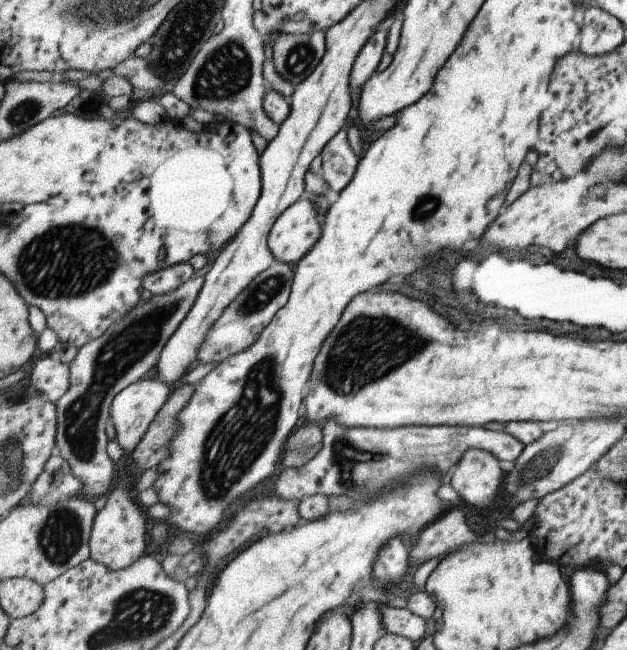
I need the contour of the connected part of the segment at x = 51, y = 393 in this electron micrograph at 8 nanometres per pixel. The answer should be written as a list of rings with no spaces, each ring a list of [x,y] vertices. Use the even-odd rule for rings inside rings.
[[[47,355],[46,358],[38,360],[32,368],[30,384],[44,398],[57,404],[70,389],[70,365]]]

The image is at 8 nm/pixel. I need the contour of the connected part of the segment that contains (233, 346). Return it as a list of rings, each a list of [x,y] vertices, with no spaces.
[[[275,263],[262,272],[235,300],[233,308],[217,320],[200,348],[199,360],[204,364],[222,363],[229,357],[249,350],[264,334],[264,330],[276,318],[276,314],[289,302],[296,271],[289,263]]]

